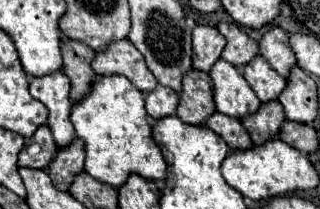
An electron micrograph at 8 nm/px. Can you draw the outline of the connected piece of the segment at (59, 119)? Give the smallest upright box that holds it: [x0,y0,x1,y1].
[28,71,74,147]

